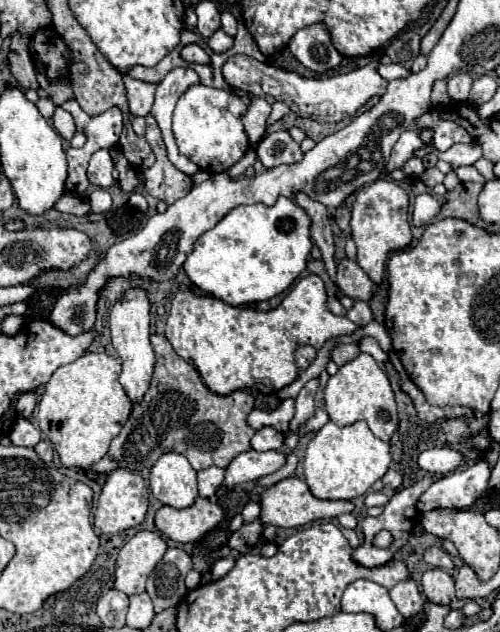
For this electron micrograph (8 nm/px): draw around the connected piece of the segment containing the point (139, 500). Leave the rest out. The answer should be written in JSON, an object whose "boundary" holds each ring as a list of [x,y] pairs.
{"boundary":[[[128,469],[112,471],[110,477],[106,479],[104,487],[102,487],[100,497],[98,497],[98,507],[96,507],[96,513],[94,513],[94,527],[100,529],[100,533],[114,535],[114,533],[120,533],[124,529],[140,525],[146,517],[148,495],[150,493],[148,493],[146,481],[140,475],[136,475]]]}

